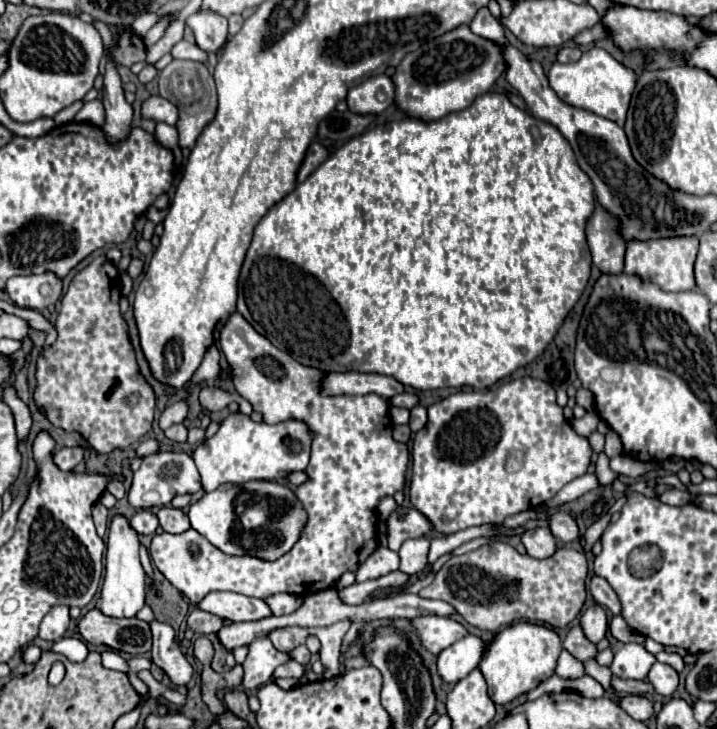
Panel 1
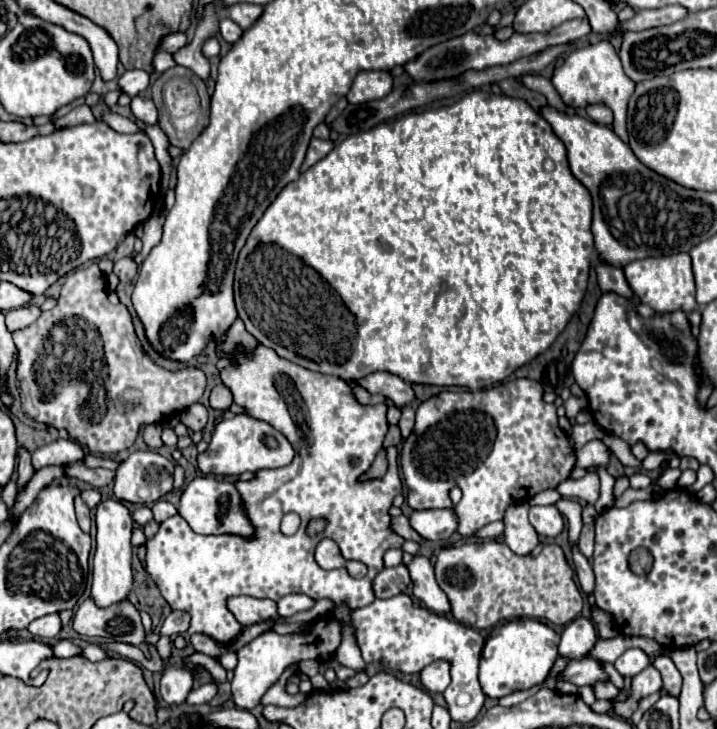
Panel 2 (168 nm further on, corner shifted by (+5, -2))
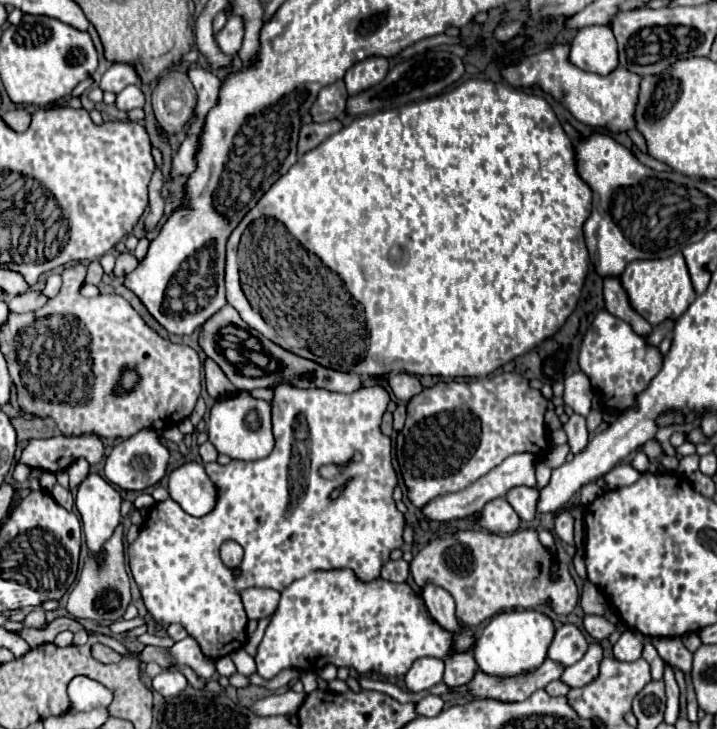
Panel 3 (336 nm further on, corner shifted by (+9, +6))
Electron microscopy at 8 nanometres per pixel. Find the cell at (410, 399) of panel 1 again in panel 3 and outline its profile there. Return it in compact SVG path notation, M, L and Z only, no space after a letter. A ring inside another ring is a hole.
M226 304L220 312L216 312L200 332L200 348L206 352L208 358L212 358L222 372L228 376L228 380L238 388L238 390L252 390L252 388L270 388L282 382L290 382L296 388L326 388L332 392L356 392L362 388L362 380L358 374L352 372L338 372L338 370L328 370L312 360L300 358L268 338L264 338L260 332L252 330L240 314Z

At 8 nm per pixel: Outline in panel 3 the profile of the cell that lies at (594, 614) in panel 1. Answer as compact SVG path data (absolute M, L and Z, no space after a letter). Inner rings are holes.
M564 624L556 630L556 636L548 648L548 658L564 666L572 666L584 656L584 650L588 650L588 642L582 630L574 624Z

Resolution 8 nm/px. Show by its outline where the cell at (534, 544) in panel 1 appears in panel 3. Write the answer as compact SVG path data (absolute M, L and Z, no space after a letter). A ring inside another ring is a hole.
M494 498L482 508L482 518L478 524L494 534L512 534L520 528L520 518L512 506L508 506L506 498Z

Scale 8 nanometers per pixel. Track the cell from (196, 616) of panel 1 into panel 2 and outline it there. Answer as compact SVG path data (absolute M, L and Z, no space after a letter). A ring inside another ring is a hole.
M180 610L170 612L160 626L160 636L184 634L188 630L188 626L190 626L190 616L186 612L180 612Z

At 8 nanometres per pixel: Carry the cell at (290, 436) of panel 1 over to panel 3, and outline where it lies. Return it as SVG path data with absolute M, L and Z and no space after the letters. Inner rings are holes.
M238 394L226 400L218 400L210 410L208 438L220 454L232 460L260 460L274 450L274 436L270 424L270 404L256 400L248 394Z

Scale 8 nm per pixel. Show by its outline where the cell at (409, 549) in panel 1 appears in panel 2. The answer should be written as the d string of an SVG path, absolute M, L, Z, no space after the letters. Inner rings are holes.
M414 556L414 560L408 564L408 570L412 576L412 584L414 584L414 596L422 600L428 606L428 610L442 614L442 616L448 614L450 600L438 586L430 560L424 556Z

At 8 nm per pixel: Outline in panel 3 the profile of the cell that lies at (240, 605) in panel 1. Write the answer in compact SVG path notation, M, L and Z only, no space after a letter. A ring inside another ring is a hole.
M248 588L240 592L246 616L250 620L260 620L264 616L270 616L280 600L280 594L270 588Z

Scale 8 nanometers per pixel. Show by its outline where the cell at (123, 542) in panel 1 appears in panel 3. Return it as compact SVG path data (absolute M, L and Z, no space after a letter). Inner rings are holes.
M88 474L76 494L76 508L82 516L82 528L88 550L94 558L104 556L104 542L122 522L122 496L98 474Z

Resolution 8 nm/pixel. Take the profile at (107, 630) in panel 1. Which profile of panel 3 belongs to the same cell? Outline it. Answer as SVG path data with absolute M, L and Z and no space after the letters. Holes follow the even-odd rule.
M122 524L116 528L114 536L106 542L104 564L98 564L94 558L88 558L76 588L68 596L68 612L76 620L94 620L104 626L110 626L124 618L124 612L130 604L130 578L124 566L124 544L122 544Z

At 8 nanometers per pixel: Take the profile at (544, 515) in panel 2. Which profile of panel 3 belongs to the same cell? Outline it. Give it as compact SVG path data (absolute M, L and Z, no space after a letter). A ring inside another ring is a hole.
M518 486L512 488L506 494L506 500L512 504L512 508L516 510L516 514L522 520L534 520L536 518L536 502L538 502L540 494L536 488L526 488L526 486Z

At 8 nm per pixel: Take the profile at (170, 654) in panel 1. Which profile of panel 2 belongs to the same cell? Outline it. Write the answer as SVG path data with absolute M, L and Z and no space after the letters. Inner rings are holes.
M170 666L160 680L160 694L168 704L182 704L192 690L192 674L184 666Z

